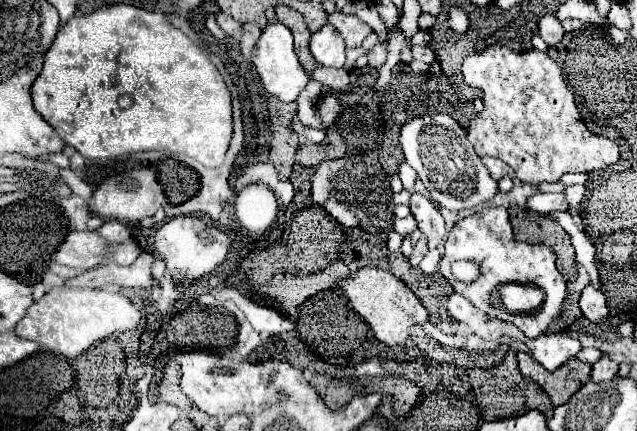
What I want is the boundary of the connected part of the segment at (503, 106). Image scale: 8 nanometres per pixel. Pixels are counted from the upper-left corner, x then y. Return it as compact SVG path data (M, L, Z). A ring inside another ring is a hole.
M490 45L482 51L478 51L472 57L466 57L462 61L462 77L469 86L479 89L483 93L481 98L484 103L484 111L476 114L476 119L468 127L468 141L472 143L478 157L498 157L508 167L514 169L516 177L524 183L538 185L542 181L554 183L562 177L562 173L574 171L574 173L588 173L594 169L602 169L608 165L614 165L620 157L620 149L616 141L608 137L592 137L592 131L584 127L582 115L576 107L574 93L568 89L560 65L548 57L546 53L540 53L536 49L514 53L504 45Z

